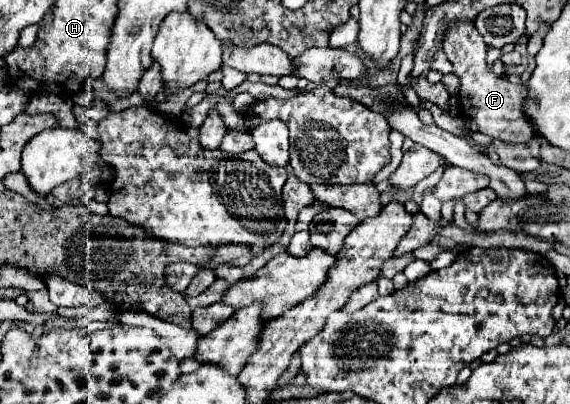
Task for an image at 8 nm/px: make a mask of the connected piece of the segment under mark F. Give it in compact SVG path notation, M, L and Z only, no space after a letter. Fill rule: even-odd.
M455 21L445 27L443 53L451 61L453 73L459 77L459 115L473 119L479 127L479 133L485 133L493 139L525 143L535 135L529 119L523 113L527 89L525 85L513 85L506 76L497 77L487 68L488 49L473 21Z

